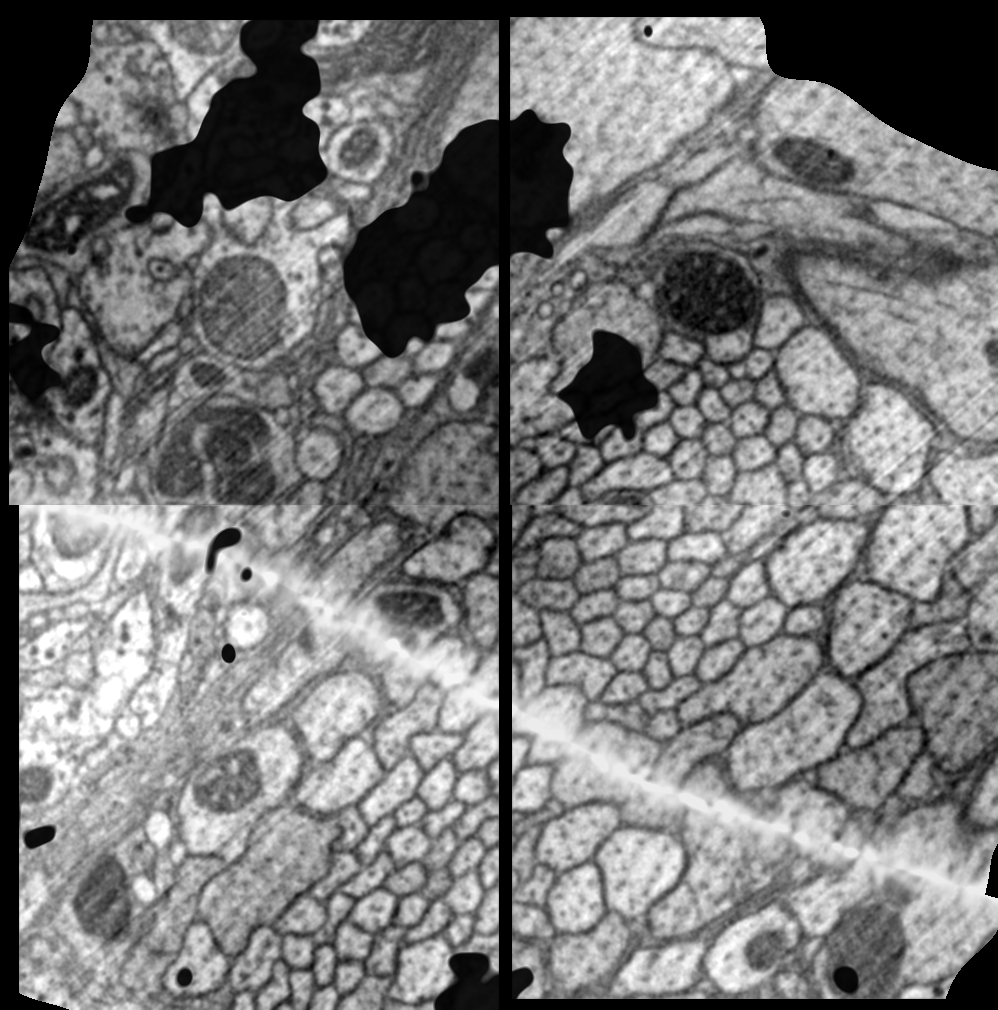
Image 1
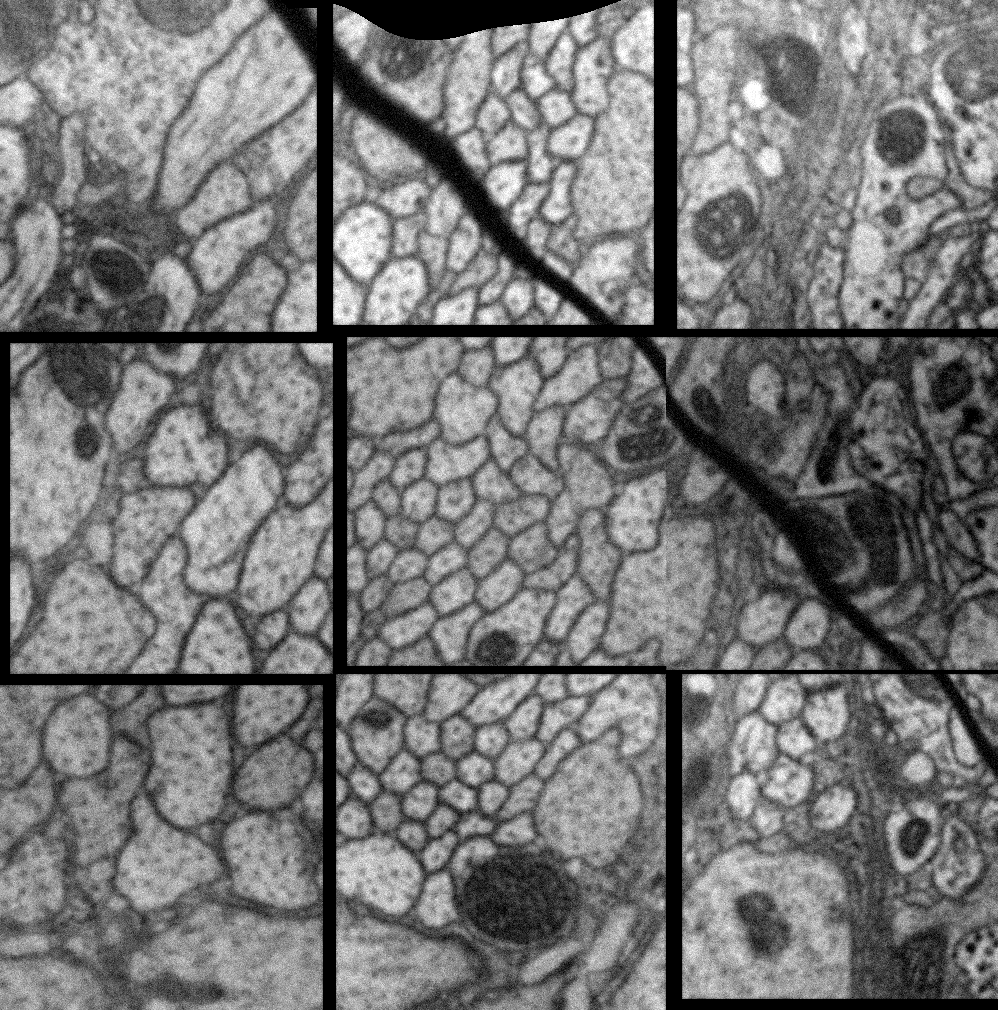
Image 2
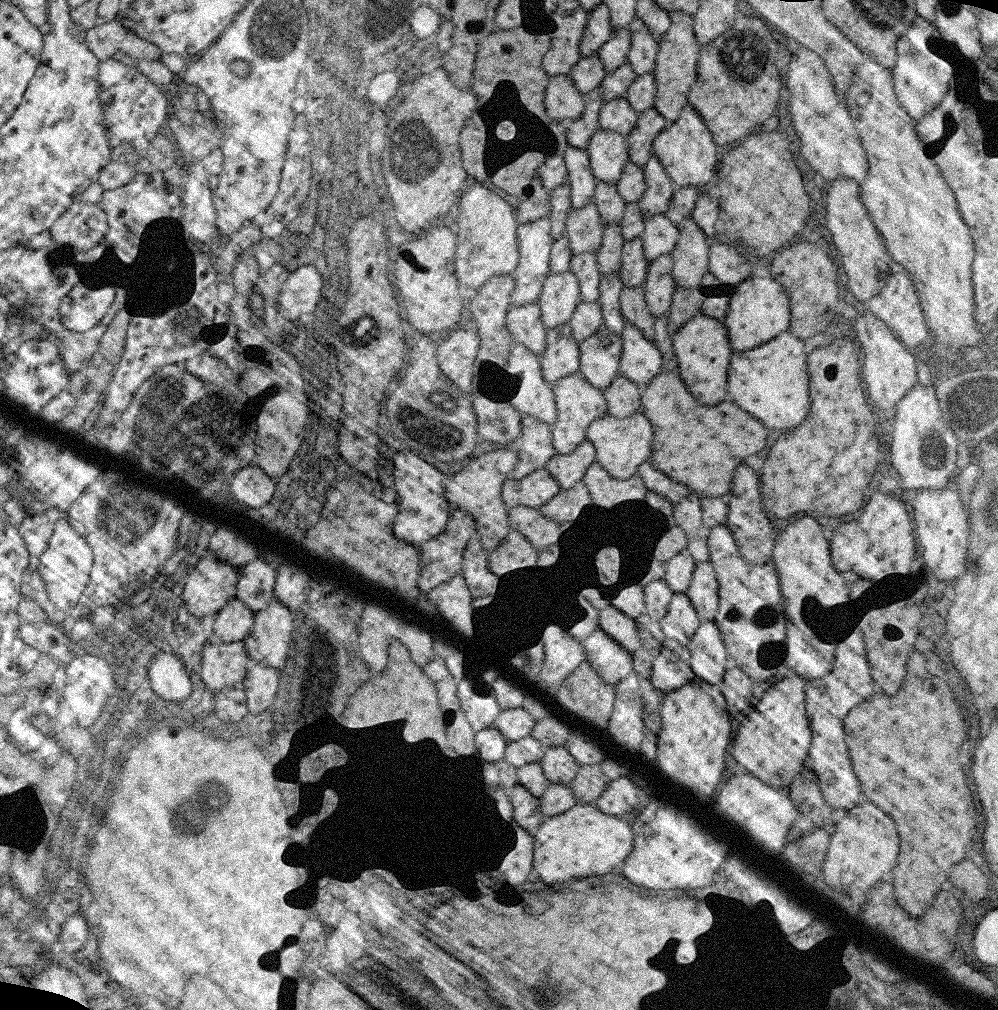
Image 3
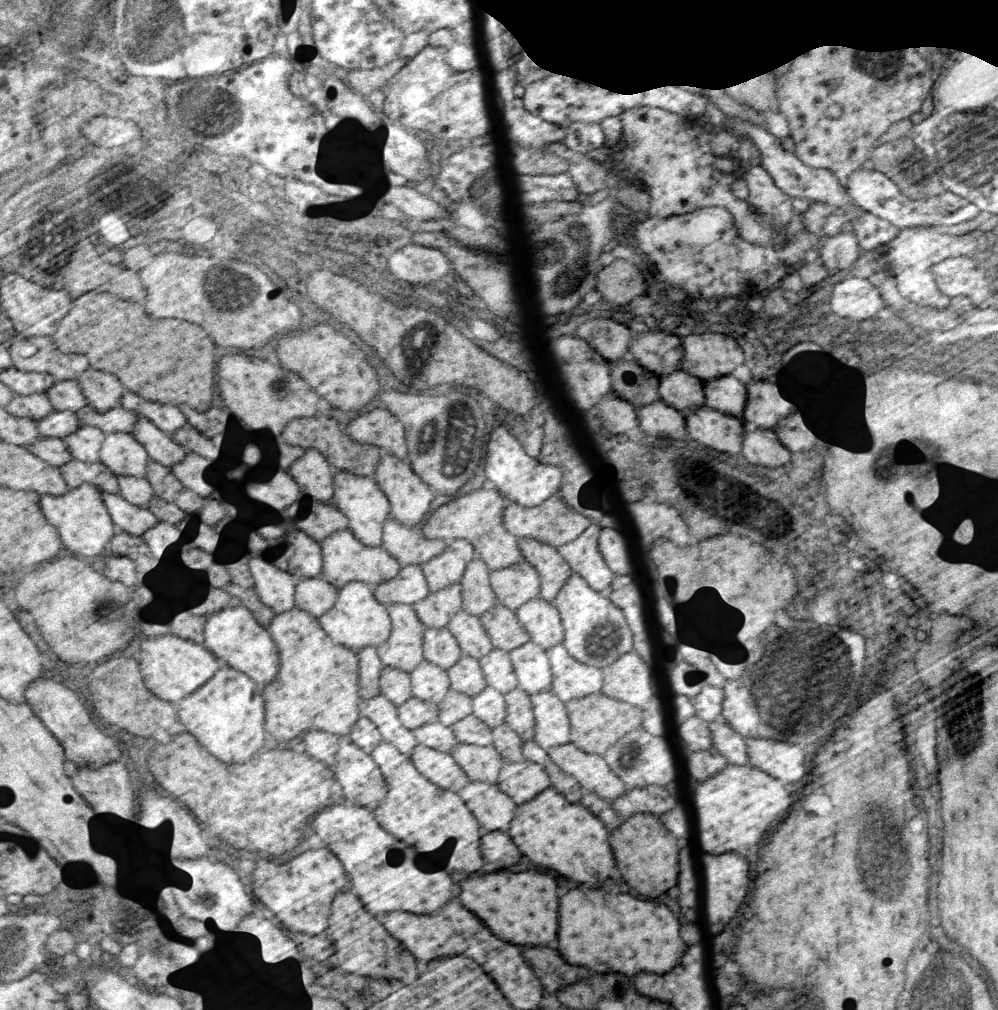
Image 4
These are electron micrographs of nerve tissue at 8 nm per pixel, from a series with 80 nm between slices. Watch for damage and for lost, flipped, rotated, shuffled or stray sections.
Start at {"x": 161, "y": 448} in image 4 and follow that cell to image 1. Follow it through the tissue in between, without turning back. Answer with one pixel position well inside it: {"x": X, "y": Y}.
{"x": 370, "y": 878}

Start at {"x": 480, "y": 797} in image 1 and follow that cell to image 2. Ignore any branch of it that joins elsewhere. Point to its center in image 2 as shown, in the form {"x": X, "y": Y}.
{"x": 518, "y": 296}

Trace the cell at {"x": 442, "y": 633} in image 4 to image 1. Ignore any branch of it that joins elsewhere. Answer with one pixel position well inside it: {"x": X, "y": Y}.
{"x": 601, "y": 638}

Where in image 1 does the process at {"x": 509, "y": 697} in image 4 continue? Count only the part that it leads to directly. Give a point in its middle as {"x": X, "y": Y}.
{"x": 687, "y": 575}

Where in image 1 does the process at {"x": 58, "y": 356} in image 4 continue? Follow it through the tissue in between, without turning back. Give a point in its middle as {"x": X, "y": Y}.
{"x": 251, "y": 969}

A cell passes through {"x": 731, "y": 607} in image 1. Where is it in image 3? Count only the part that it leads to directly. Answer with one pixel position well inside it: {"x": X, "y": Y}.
{"x": 679, "y": 624}

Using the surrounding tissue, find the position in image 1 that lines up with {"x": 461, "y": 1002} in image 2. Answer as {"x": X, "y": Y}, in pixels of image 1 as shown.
{"x": 796, "y": 223}

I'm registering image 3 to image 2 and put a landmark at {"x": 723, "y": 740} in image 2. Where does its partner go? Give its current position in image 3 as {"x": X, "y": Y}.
{"x": 306, "y": 647}

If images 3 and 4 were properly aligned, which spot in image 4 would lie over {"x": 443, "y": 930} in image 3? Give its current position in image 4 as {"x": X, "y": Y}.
{"x": 879, "y": 741}

